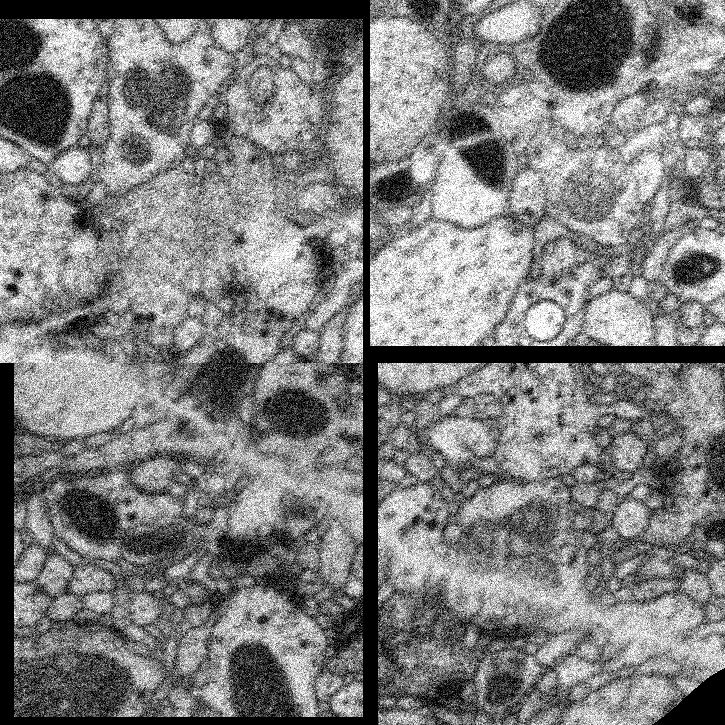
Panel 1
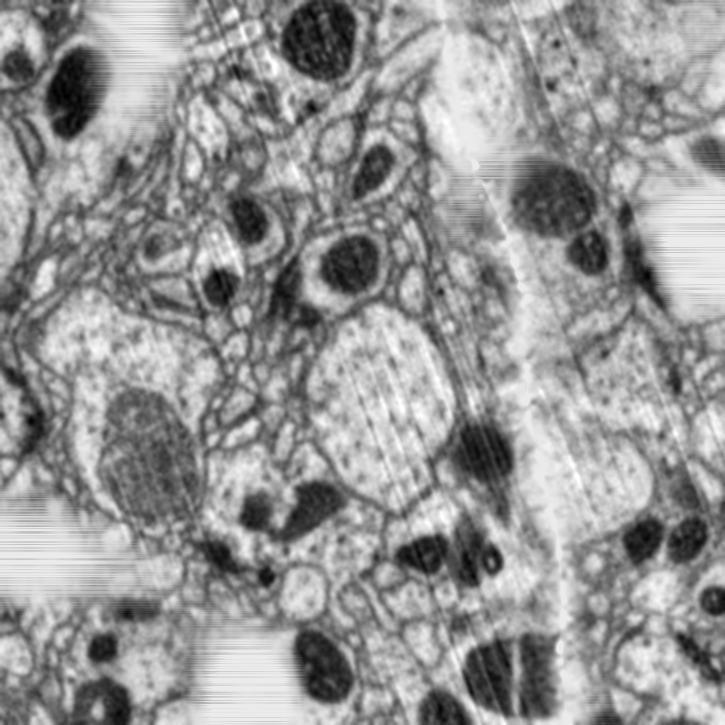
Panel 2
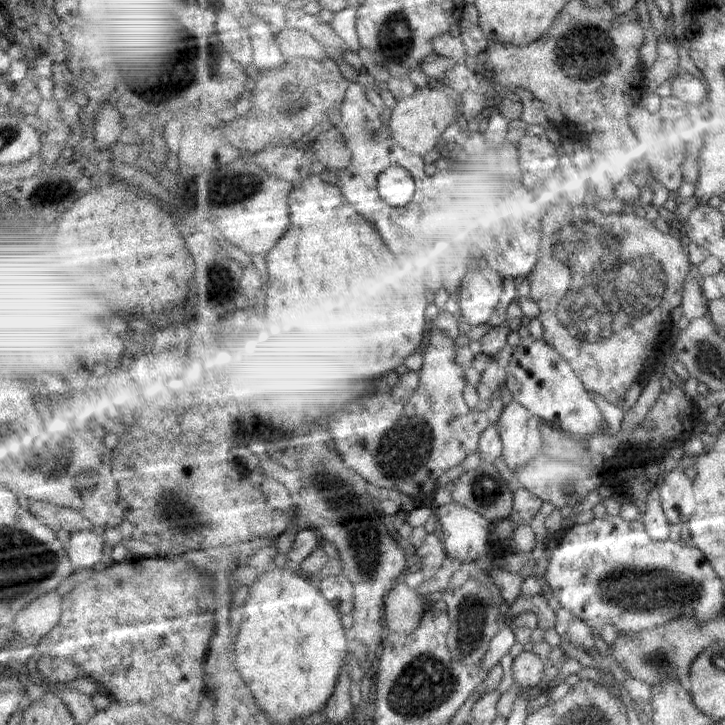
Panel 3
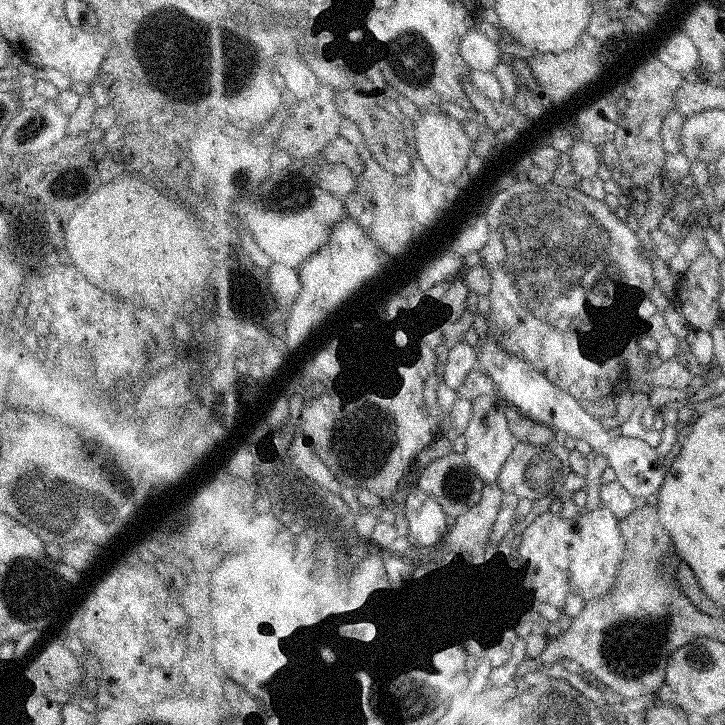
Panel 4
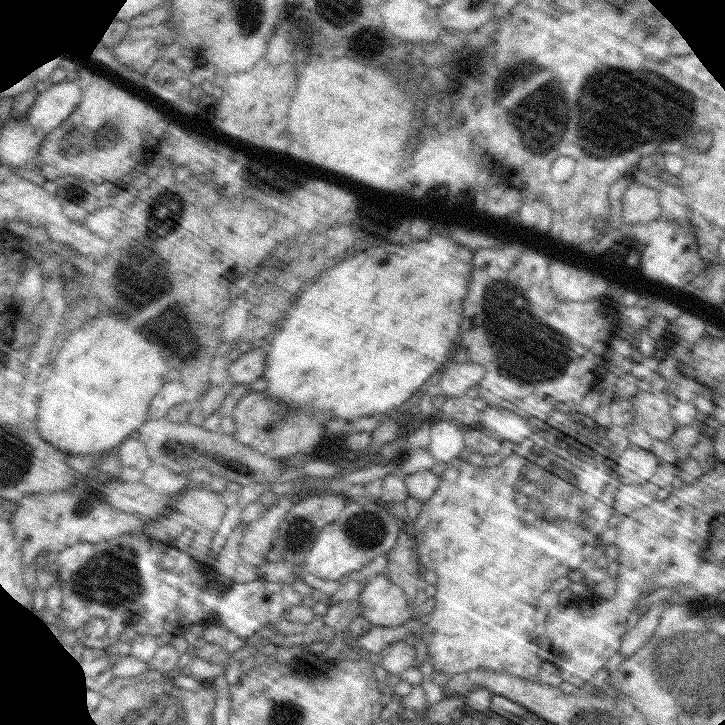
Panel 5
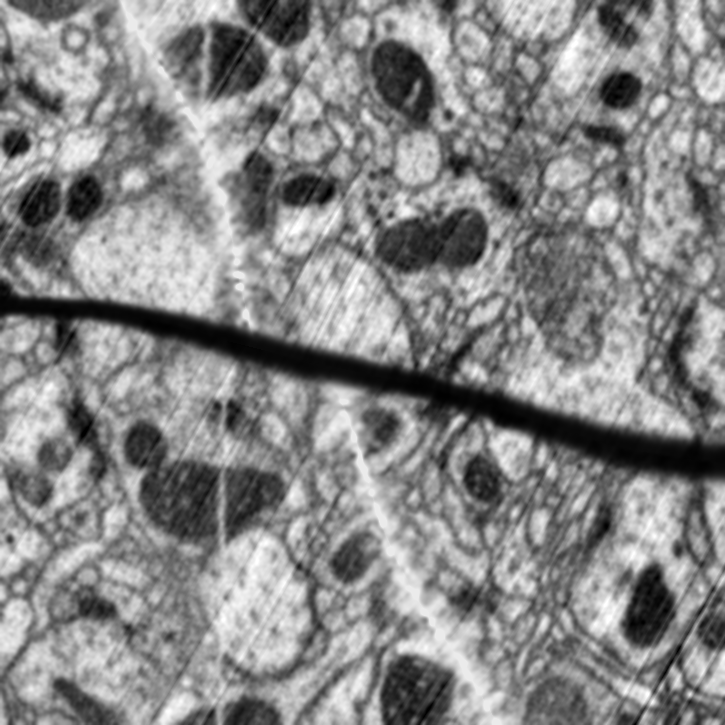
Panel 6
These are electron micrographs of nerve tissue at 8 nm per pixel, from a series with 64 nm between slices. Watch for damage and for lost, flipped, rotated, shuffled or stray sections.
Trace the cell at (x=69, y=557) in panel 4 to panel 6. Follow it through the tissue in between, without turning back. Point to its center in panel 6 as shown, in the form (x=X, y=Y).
(x=83, y=517)

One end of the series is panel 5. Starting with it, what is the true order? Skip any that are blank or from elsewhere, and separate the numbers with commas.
5, 6, 2, 4, 3, 1

